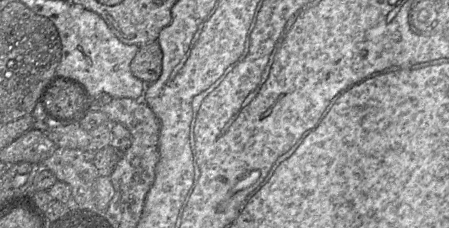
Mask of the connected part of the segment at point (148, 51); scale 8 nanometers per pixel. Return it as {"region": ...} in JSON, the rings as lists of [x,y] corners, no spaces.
{"region":[[[158,41],[140,46],[131,62],[131,71],[145,84],[156,82],[162,73],[163,52]]]}

